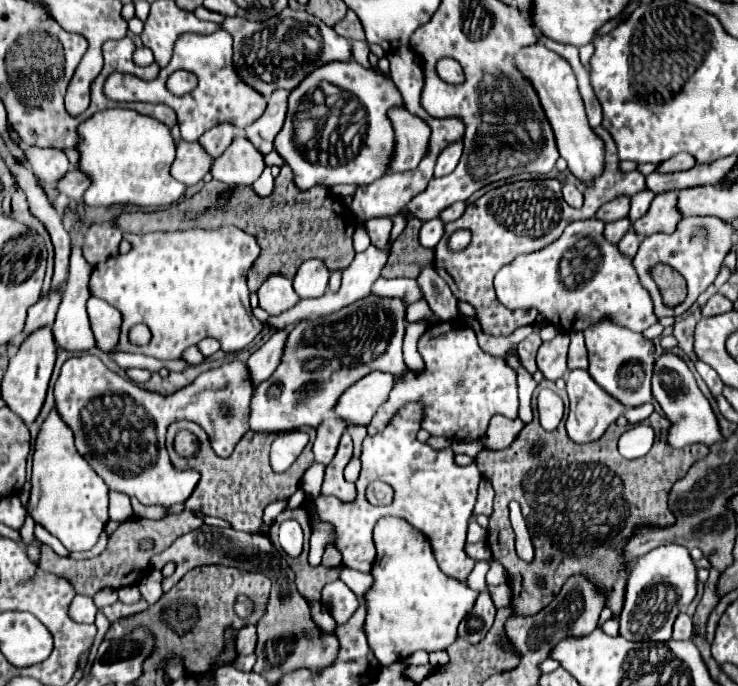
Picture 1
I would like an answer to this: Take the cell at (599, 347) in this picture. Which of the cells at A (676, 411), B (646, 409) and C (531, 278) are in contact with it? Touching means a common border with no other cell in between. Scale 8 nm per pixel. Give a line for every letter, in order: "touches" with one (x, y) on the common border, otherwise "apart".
A: touches (651, 379)
B: touches (638, 404)
C: touches (613, 322)

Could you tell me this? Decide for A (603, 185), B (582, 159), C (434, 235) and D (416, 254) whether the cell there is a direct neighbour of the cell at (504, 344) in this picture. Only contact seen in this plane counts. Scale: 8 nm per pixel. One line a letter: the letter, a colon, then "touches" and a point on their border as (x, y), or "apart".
A: touches (505, 334)
B: apart
C: apart
D: apart

